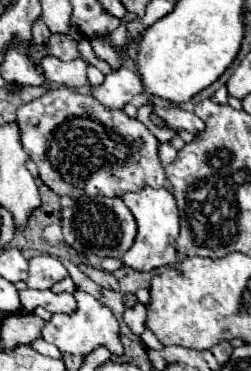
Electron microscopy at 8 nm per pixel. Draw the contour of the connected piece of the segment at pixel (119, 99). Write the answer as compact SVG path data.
M123 66L105 76L105 82L93 88L93 96L107 108L123 108L133 96L143 92L143 82L137 72Z

